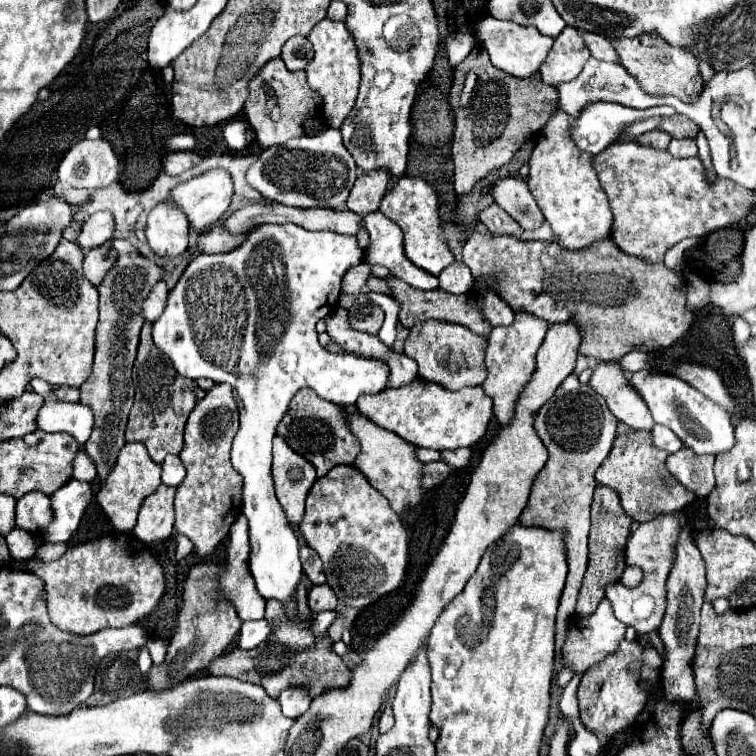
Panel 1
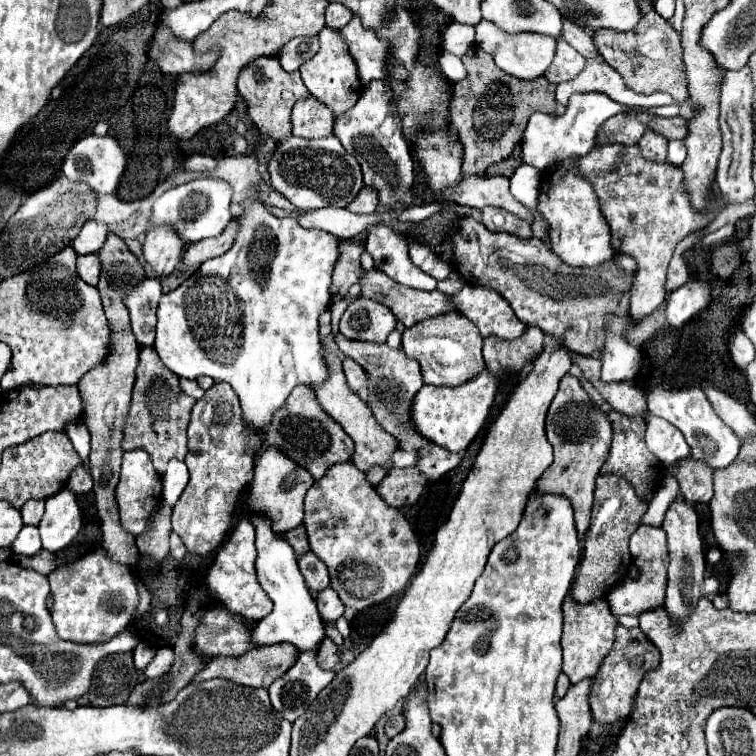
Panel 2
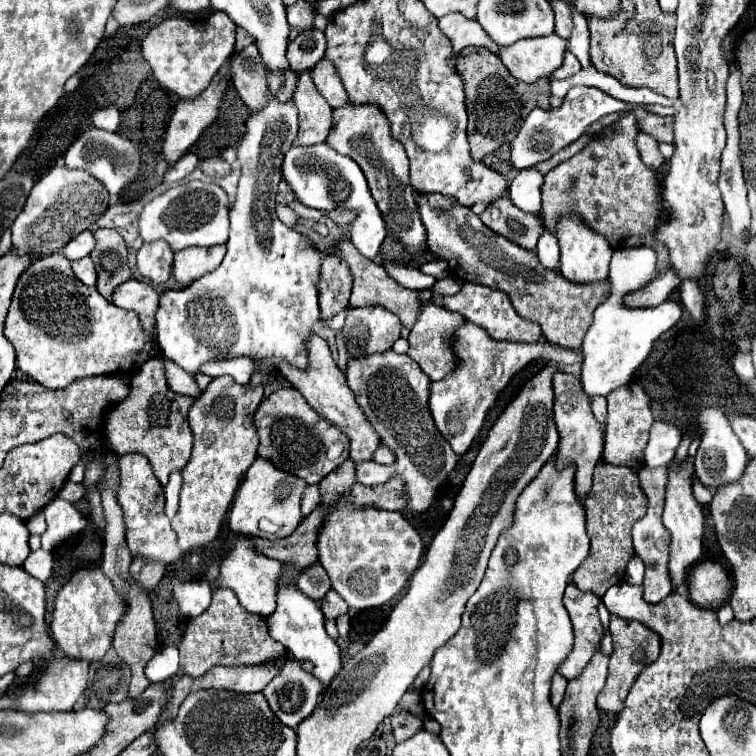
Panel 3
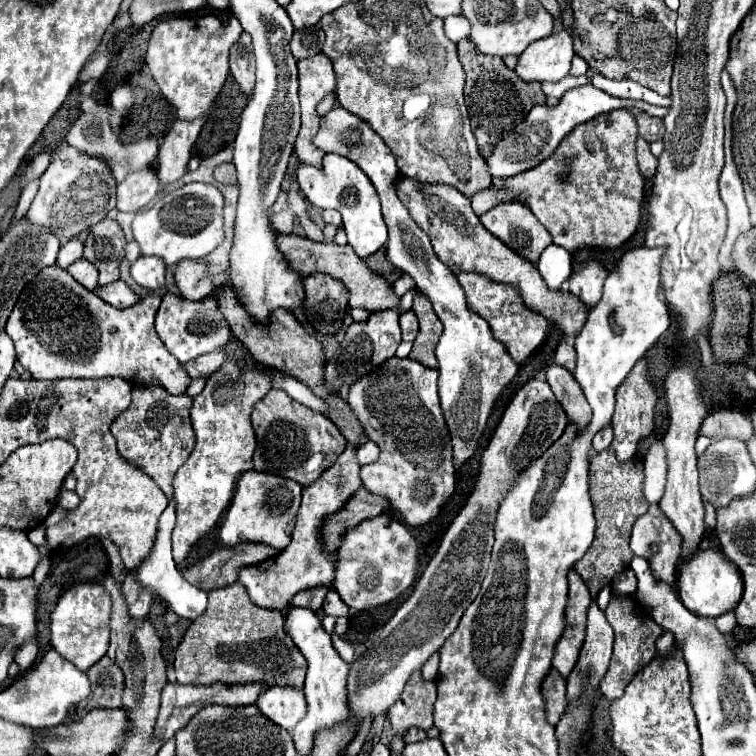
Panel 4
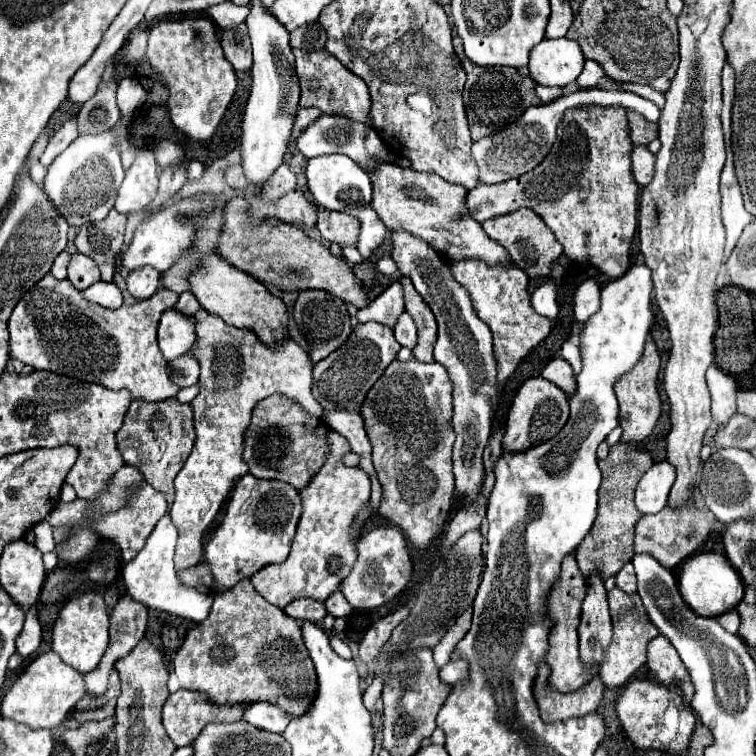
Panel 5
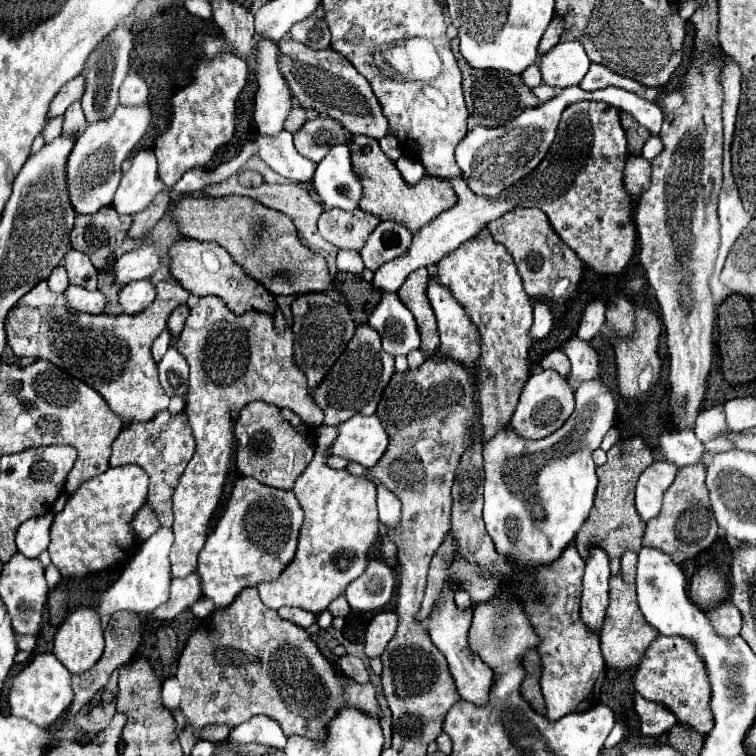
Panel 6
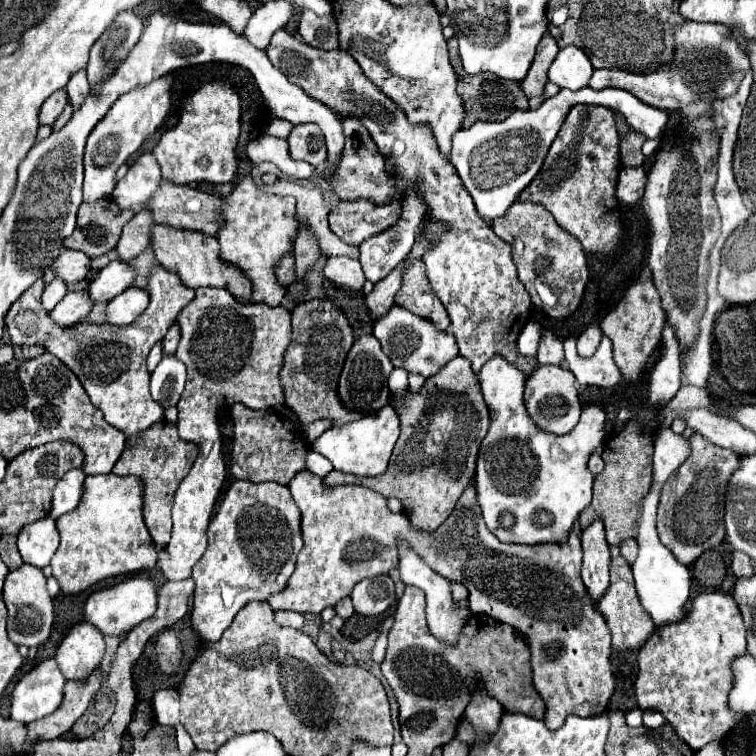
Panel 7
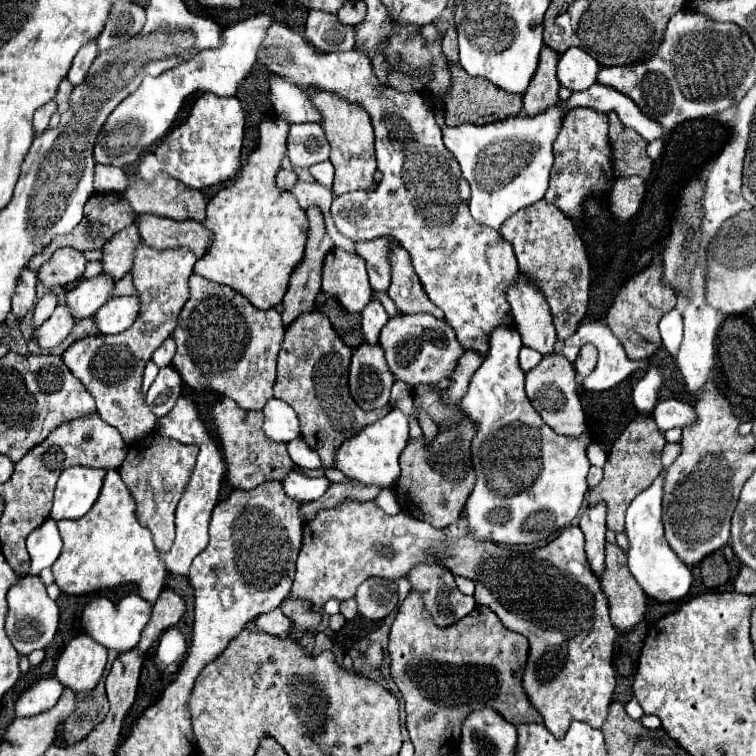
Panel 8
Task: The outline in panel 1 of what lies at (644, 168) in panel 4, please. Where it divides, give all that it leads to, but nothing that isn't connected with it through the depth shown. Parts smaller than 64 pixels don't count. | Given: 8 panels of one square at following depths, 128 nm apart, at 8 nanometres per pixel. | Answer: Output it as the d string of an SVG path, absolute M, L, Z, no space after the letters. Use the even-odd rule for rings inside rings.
M650 130L650 132L644 132L644 134L640 134L636 138L638 144L652 146L656 150L666 150L668 144L670 144L670 140L672 140L672 136L668 132L664 132L664 130Z

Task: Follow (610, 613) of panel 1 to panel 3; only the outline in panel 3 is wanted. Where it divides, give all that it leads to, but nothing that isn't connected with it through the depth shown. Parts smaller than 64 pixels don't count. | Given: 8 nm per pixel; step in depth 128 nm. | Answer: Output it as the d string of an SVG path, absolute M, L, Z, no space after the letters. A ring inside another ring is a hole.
M568 584L564 606L574 626L574 648L558 668L566 680L576 678L576 674L584 670L606 634L606 628L598 618L598 604L600 600L594 594L584 594L574 584Z

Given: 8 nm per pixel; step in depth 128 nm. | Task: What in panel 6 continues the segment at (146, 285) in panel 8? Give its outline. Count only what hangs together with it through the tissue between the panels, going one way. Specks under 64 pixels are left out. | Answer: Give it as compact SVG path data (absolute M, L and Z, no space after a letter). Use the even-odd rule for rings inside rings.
M42 280L8 312L8 346L16 358L28 356L34 360L52 362L64 372L92 386L104 396L112 412L116 412L122 422L128 424L132 420L150 420L160 410L168 408L170 402L168 394L160 390L156 362L150 348L158 334L166 328L172 310L186 304L188 298L190 292L186 292L176 280L164 280L158 282L156 300L140 314L84 314L68 310L66 294L52 294L52 290L48 290L48 282Z

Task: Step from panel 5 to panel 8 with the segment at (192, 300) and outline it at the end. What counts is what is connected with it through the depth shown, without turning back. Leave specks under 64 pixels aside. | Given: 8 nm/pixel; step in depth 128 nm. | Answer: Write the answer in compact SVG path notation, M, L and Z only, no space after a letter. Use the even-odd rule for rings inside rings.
M170 336L154 354L152 354L152 360L162 368L162 366L168 366L170 362L172 362L172 358L174 358L174 352L176 352L176 342L174 342L174 338Z

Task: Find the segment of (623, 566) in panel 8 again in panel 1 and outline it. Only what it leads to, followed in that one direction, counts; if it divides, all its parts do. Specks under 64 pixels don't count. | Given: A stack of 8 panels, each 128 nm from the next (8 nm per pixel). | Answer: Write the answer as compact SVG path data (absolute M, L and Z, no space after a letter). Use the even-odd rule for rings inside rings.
M622 640L620 648L604 662L598 662L582 676L580 686L576 690L576 698L580 704L580 720L582 724L598 736L598 740L610 740L614 734L624 732L628 726L636 722L646 702L650 700L662 668L662 656L654 646L642 648L638 642ZM640 682L648 682L650 688L642 688Z

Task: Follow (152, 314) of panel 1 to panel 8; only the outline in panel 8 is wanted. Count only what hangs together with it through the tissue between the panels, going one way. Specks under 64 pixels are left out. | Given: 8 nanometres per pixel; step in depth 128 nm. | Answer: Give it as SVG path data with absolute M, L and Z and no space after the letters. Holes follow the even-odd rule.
M60 304L52 312L52 316L34 332L34 338L38 340L40 348L52 348L60 344L72 330L72 314L68 314L68 306Z

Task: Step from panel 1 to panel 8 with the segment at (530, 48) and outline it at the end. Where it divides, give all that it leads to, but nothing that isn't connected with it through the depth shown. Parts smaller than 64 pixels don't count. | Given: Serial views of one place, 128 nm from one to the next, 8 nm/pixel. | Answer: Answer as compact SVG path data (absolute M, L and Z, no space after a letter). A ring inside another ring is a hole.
M568 48L558 58L558 82L568 90L588 90L596 82L600 66L598 62L580 48Z

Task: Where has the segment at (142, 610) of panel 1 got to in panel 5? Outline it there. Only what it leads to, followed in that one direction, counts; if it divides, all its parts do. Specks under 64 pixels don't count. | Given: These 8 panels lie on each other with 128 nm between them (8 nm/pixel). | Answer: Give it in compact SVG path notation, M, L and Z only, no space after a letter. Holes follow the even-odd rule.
M84 592L68 600L58 614L52 628L52 650L80 674L98 666L104 650L108 648L108 614L104 596L100 592Z

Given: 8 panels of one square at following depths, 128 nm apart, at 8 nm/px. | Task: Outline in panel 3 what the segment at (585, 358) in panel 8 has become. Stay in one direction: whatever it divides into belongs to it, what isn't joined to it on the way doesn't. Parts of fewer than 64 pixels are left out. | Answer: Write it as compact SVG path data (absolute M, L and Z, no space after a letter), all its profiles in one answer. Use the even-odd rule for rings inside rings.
M562 214L558 218L558 244L560 244L560 272L564 278L572 282L596 282L596 280L606 280L608 278L608 264L612 258L612 248L608 240L602 234L596 234L578 214Z

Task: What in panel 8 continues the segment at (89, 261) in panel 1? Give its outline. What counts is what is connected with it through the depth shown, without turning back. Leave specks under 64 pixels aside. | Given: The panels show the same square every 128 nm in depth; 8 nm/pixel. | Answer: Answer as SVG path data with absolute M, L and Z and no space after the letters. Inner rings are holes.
M60 248L52 258L38 270L38 280L48 286L68 286L84 276L86 258L76 248Z

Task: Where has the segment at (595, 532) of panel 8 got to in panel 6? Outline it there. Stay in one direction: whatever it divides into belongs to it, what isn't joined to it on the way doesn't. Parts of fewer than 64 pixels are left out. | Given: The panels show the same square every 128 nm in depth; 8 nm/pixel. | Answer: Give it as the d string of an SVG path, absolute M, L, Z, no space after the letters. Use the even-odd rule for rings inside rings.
M594 548L584 572L584 590L580 598L580 616L592 632L600 632L604 626L604 614L608 608L608 580L610 562L604 550Z

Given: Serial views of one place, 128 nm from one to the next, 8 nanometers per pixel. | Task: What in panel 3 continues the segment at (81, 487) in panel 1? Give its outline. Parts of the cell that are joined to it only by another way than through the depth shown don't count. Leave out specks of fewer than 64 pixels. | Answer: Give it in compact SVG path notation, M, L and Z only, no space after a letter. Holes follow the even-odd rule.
M60 496L44 506L44 514L48 528L42 534L42 550L46 552L52 552L56 546L60 546L86 526L86 518L74 508L74 504L64 502Z

